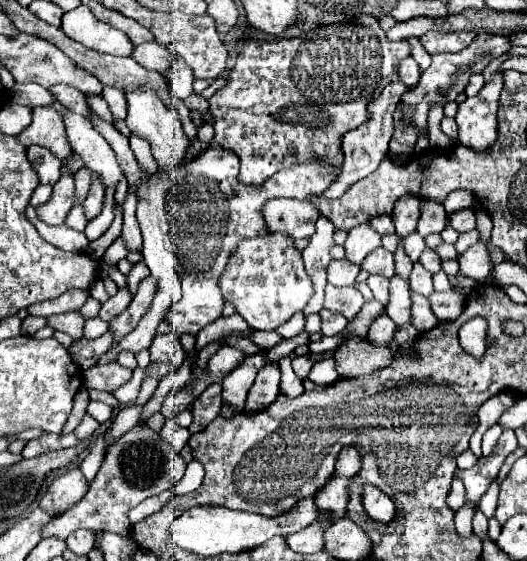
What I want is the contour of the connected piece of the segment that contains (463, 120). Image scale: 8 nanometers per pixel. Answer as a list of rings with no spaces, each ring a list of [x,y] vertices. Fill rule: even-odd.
[[[482,87],[476,97],[458,105],[456,123],[460,127],[458,143],[478,153],[488,151],[498,139],[498,99],[502,87]]]

